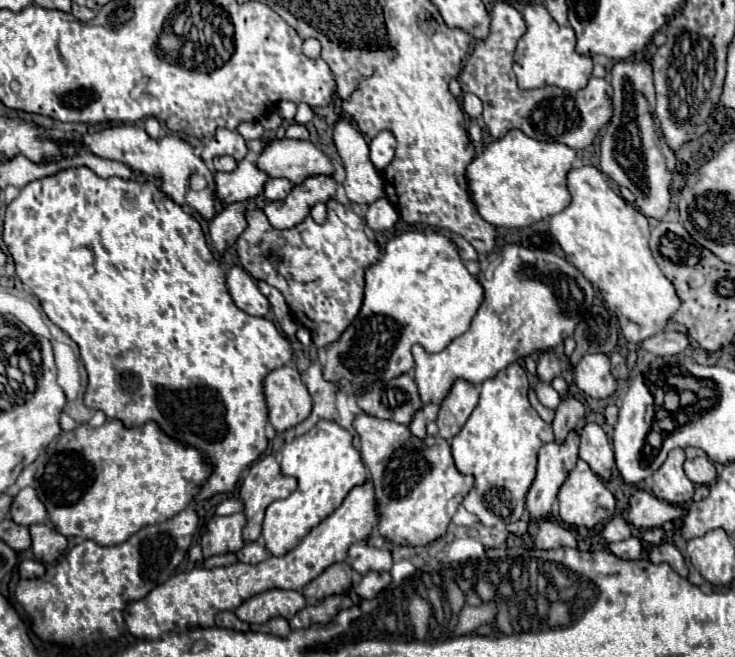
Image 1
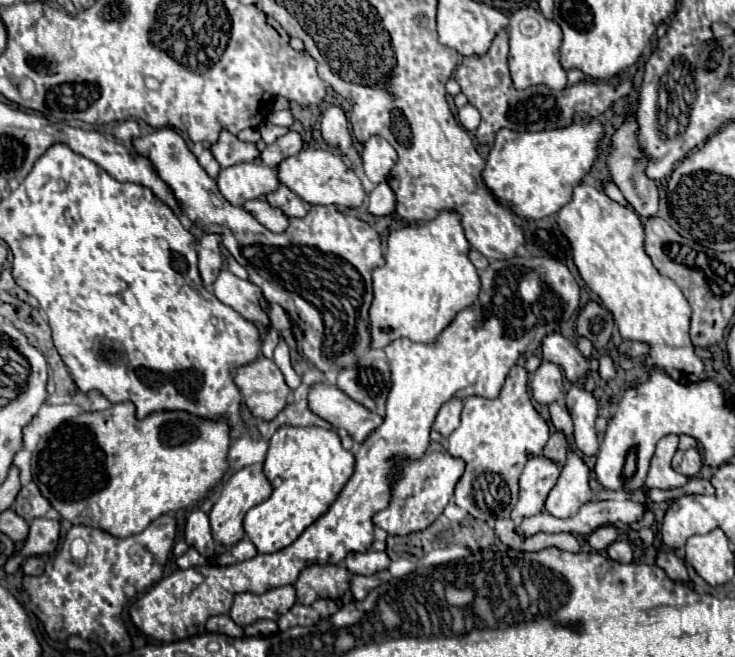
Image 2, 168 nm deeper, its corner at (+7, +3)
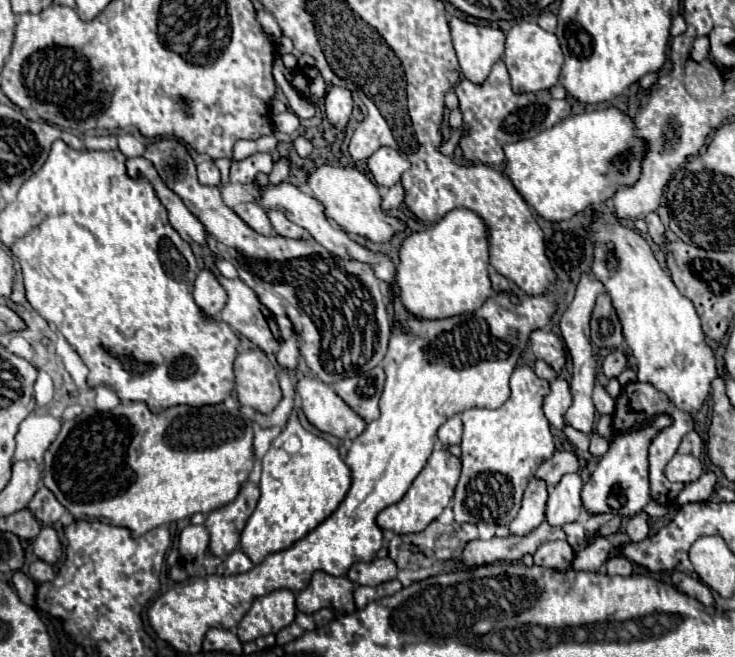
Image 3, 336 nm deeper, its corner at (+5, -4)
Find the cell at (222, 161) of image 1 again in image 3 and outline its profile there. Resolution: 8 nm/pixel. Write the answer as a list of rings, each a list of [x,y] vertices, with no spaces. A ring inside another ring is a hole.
[[[212,160],[198,164],[198,180],[204,186],[218,186],[220,184],[220,170],[216,168],[216,164]]]

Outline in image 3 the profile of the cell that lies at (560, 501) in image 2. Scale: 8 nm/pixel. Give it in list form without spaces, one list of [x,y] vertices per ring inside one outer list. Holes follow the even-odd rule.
[[[578,474],[562,476],[562,480],[550,492],[546,504],[546,522],[550,526],[564,526],[578,518],[582,510],[580,490],[582,490],[582,478]]]

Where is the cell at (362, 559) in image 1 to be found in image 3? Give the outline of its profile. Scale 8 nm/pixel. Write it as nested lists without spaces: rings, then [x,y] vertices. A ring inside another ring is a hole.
[[[376,558],[372,562],[358,562],[348,570],[348,578],[354,584],[378,586],[388,580],[394,580],[398,574],[396,564],[390,558]]]

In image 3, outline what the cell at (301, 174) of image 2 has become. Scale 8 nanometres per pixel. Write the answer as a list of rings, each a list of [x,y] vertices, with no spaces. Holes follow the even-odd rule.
[[[330,164],[320,166],[310,174],[308,186],[314,198],[324,204],[326,216],[334,220],[340,228],[344,228],[346,232],[364,236],[380,244],[380,242],[390,242],[394,234],[406,230],[406,222],[382,210],[382,198],[378,194],[378,188],[356,168],[340,168],[340,166],[330,166]]]

